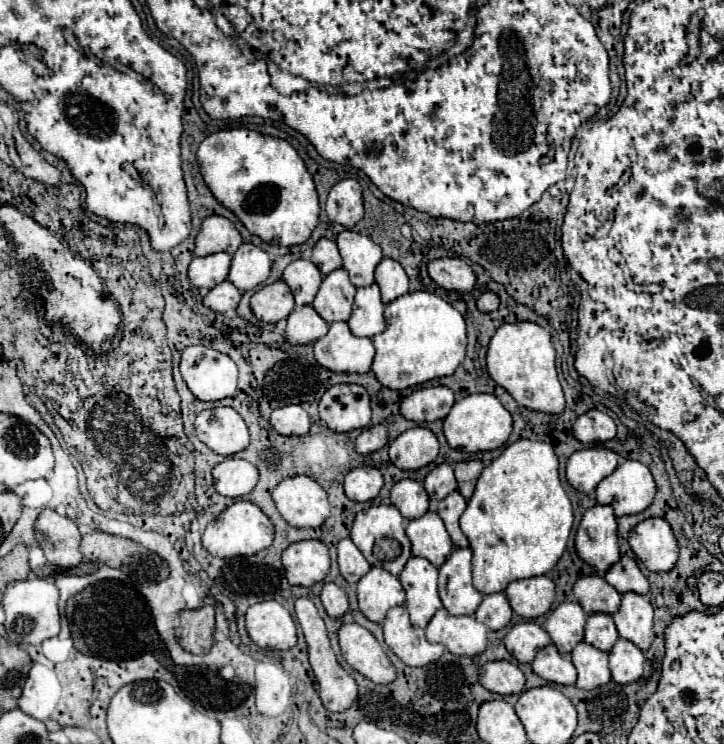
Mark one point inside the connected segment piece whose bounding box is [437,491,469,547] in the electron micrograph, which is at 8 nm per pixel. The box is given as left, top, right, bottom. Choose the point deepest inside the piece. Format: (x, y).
(449, 509)

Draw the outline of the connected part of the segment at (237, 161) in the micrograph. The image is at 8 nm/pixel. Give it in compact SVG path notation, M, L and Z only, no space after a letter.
M245 127L223 129L201 141L197 161L215 199L231 209L253 235L283 247L301 245L311 237L321 211L319 195L313 175L285 139Z

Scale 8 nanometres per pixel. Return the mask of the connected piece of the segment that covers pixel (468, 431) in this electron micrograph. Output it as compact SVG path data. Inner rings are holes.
M475 393L459 399L443 421L447 443L453 449L465 449L469 453L501 447L509 439L511 427L513 427L511 413L501 405L501 401L493 393Z

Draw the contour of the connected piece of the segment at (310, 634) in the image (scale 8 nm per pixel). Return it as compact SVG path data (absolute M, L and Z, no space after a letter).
M297 599L295 601L295 613L297 613L297 619L301 623L301 629L305 633L305 641L309 645L309 663L313 667L313 673L317 677L317 683L319 683L319 695L321 695L321 701L325 705L327 711L345 711L353 705L353 701L357 699L357 683L355 679L339 665L333 649L331 649L331 641L329 641L329 635L327 635L327 627L325 627L325 621L321 619L317 607L313 605L311 599Z

